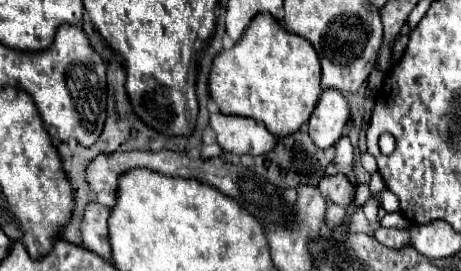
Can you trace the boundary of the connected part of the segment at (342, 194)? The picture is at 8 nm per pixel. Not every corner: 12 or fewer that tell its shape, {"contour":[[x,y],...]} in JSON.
{"contour":[[344,174],[324,176],[318,188],[326,200],[350,206],[356,186]]}

